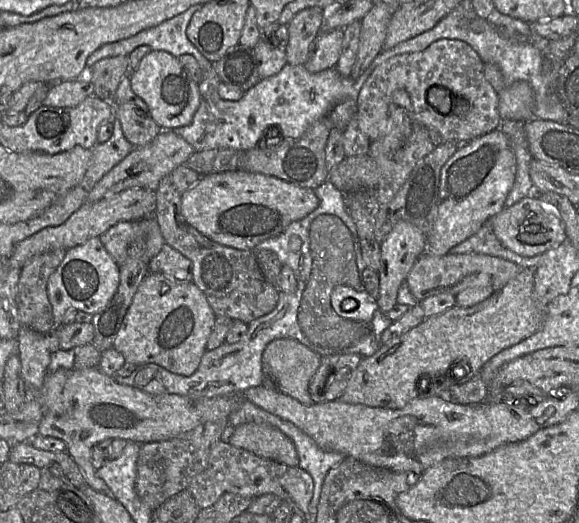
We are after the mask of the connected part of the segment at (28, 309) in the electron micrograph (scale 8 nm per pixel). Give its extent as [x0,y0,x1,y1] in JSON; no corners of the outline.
[16,249,66,333]

